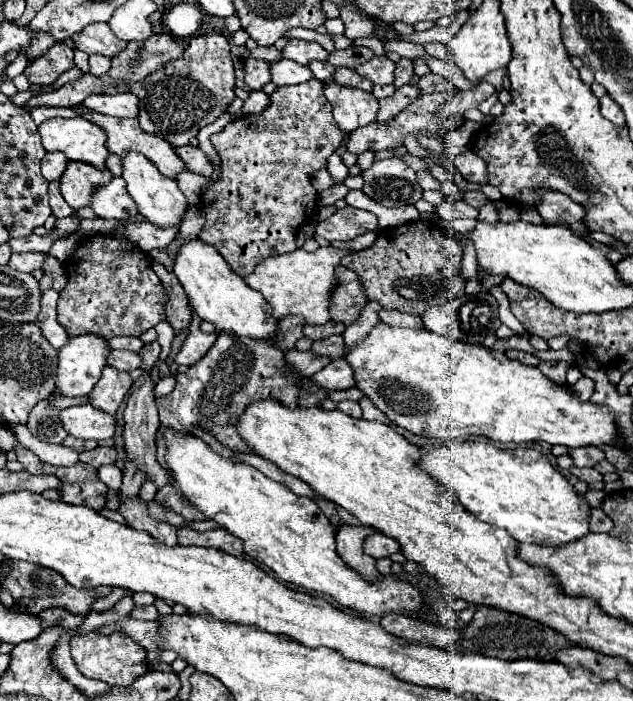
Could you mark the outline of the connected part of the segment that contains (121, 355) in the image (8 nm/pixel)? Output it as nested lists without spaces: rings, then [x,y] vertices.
[[[110,350],[106,362],[108,362],[108,366],[130,372],[130,370],[140,366],[140,356],[136,352],[130,352],[130,350]]]

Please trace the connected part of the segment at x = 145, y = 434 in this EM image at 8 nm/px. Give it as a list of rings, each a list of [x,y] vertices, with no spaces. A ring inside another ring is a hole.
[[[148,376],[146,380],[142,380],[142,384],[130,394],[128,402],[126,402],[126,410],[124,410],[124,450],[128,460],[148,476],[148,480],[152,480],[156,484],[156,488],[162,488],[166,484],[170,484],[170,476],[168,472],[158,464],[156,460],[156,432],[160,428],[160,420],[158,420],[158,406],[156,406],[156,398],[154,398],[154,378]]]

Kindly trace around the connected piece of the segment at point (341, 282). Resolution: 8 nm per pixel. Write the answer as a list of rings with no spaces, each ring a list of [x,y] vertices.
[[[338,266],[336,280],[338,284],[334,286],[334,292],[330,294],[330,308],[328,308],[330,318],[340,320],[348,326],[360,316],[360,310],[366,306],[368,298],[358,282],[358,276],[352,270]]]

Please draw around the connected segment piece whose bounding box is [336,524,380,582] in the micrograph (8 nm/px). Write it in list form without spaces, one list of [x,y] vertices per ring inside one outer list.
[[[342,524],[336,534],[338,542],[338,556],[342,562],[356,570],[366,582],[376,582],[380,578],[380,572],[376,570],[376,560],[364,554],[362,542],[368,534],[372,534],[374,528],[356,528],[356,526],[346,526]]]

